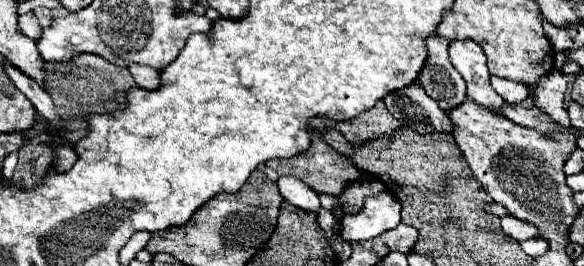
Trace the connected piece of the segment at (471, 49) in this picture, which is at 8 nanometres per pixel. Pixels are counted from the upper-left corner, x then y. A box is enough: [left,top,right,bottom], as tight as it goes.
[448,41,508,115]

